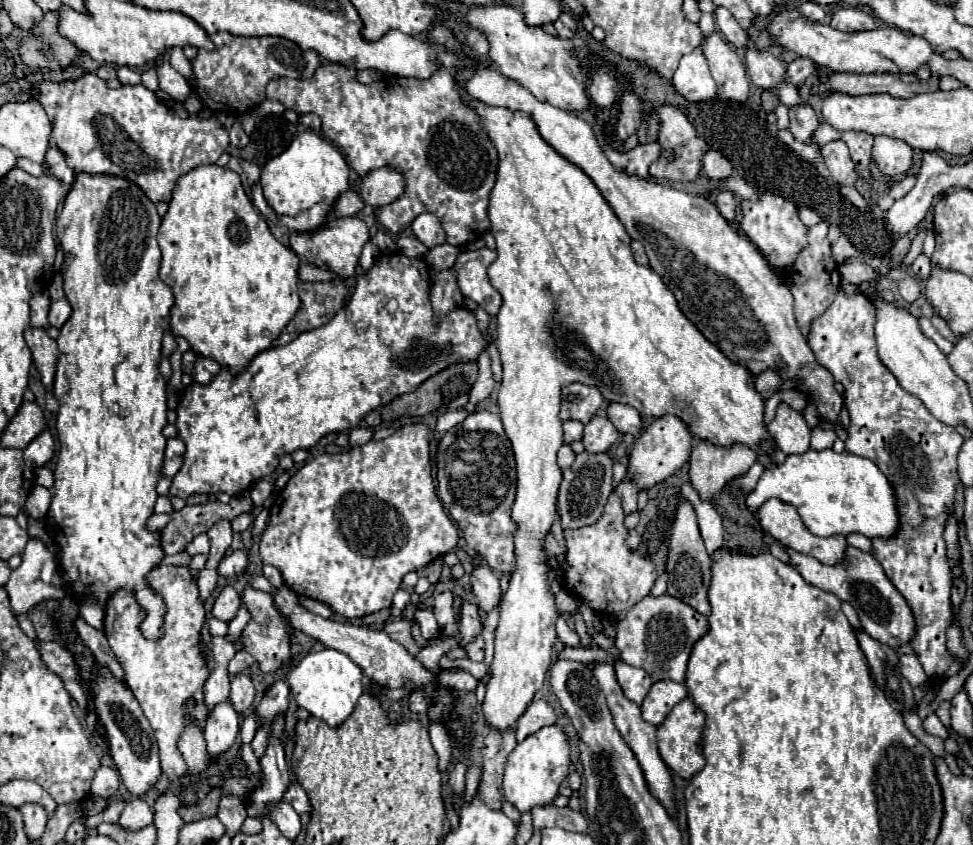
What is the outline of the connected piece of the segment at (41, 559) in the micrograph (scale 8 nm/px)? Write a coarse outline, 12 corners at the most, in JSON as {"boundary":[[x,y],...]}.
{"boundary":[[37,537],[5,589],[13,613],[43,599],[63,599],[57,561]]}

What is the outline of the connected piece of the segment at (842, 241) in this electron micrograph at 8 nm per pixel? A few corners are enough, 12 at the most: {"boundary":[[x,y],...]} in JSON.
{"boundary":[[845,235],[831,245],[837,265],[861,253],[847,241]]}

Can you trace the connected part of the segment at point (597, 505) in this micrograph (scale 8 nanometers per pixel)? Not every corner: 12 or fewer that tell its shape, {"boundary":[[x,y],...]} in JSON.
{"boundary":[[609,453],[563,469],[563,529],[595,523],[613,491]]}

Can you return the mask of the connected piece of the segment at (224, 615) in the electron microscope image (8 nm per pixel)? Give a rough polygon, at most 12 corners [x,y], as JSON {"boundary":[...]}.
{"boundary":[[225,585],[213,617],[229,623],[241,607],[239,593]]}

